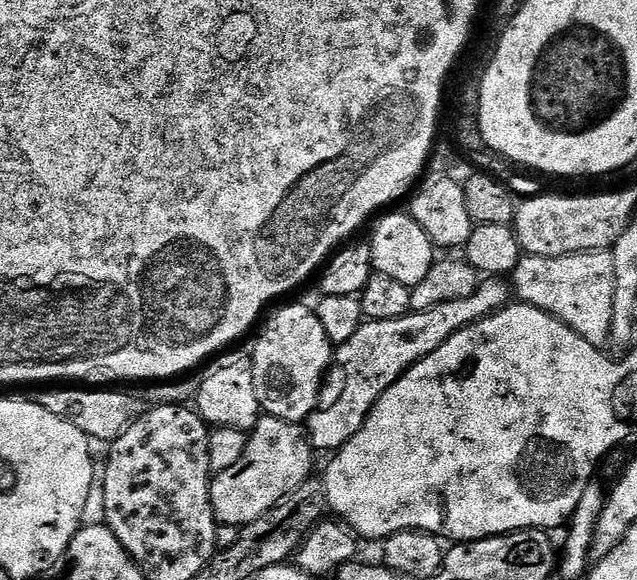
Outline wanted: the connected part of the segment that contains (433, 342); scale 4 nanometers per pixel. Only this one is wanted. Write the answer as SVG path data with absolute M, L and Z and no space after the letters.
M484 279L480 286L470 295L470 299L456 299L454 303L442 303L426 313L415 311L393 321L368 321L344 345L339 346L334 353L334 361L344 372L344 386L340 389L340 398L329 409L317 408L308 418L306 428L308 440L313 450L331 454L338 451L366 423L368 413L376 405L376 400L390 388L403 373L433 353L450 335L462 331L468 325L489 317L509 304L510 289L503 280Z

